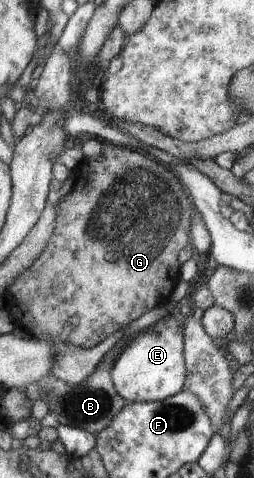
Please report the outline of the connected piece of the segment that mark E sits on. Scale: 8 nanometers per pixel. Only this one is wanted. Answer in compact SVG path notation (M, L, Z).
M169 314L146 328L147 332L135 334L124 350L115 358L110 369L110 380L116 394L127 403L153 402L178 394L185 382L185 366L181 340L183 326Z

